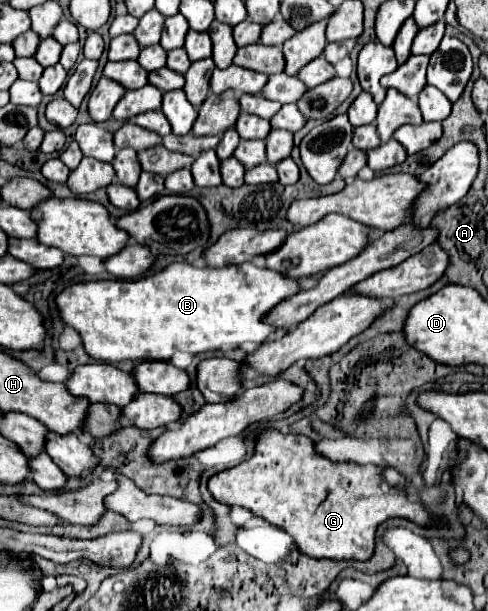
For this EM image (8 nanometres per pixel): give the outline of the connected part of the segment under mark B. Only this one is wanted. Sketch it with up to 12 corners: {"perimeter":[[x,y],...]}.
{"perimeter":[[171,263],[55,297],[89,357],[261,345],[299,285]]}

